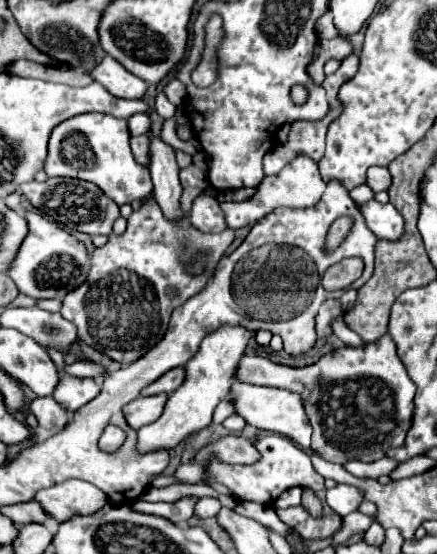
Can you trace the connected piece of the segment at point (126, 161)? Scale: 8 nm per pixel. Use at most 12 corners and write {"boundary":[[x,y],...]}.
{"boundary":[[126,119],[54,127],[44,173],[98,185],[118,205],[152,193]]}

